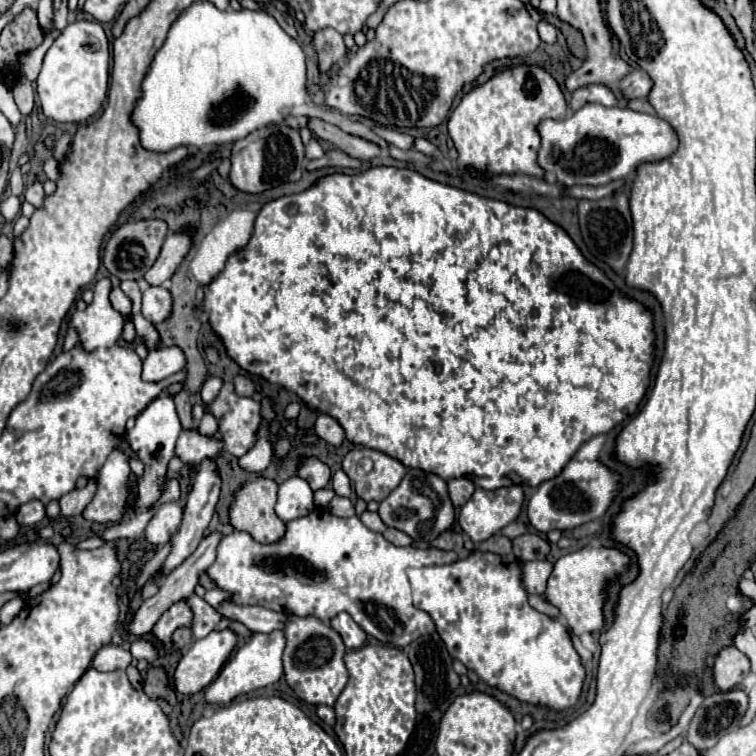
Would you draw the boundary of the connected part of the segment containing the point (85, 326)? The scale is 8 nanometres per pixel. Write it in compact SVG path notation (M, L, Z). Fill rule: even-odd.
M104 277L96 281L94 301L84 313L76 311L70 321L70 325L78 329L78 343L82 343L86 351L94 351L96 347L112 347L122 335L124 317L110 307L110 291L110 279Z

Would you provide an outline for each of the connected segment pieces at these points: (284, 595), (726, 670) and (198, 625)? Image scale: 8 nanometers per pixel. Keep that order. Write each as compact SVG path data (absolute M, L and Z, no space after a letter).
M316 507L314 511L310 511L308 515L300 517L300 519L294 519L294 521L288 521L288 531L284 535L284 539L280 539L280 543L274 543L274 545L262 545L262 543L256 543L248 533L242 533L242 531L234 531L232 535L226 535L222 541L220 541L220 547L218 547L218 555L216 555L216 561L212 563L212 567L208 569L208 575L216 581L216 585L220 589L226 589L226 591L232 591L234 597L232 601L238 603L238 605L262 605L262 607L268 607L272 611L288 611L288 613L294 613L298 617L316 617L320 619L322 623L328 623L334 615L338 615L340 611L346 611L368 635L372 635L374 639L378 639L380 643L384 645L394 645L394 647L404 647L408 643L412 643L412 639L416 639L416 635L426 635L426 633L434 633L434 623L430 619L430 615L426 611L420 611L418 607L414 607L412 603L412 591L410 591L410 577L406 575L406 567L424 567L424 565L444 565L444 563L454 563L458 559L458 555L454 551L440 551L440 549L420 549L420 547L396 547L392 545L390 541L386 541L380 533L374 533L370 531L356 515L352 517L336 517L332 515L328 509L324 507Z
M736 647L720 649L714 661L714 685L720 691L732 691L748 675L750 661Z
M198 595L188 597L188 603L190 603L192 611L194 611L194 621L192 621L193 638L194 640L204 638L216 629L222 615Z

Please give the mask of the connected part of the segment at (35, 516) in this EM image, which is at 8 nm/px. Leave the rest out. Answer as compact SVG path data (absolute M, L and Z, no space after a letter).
M34 499L34 501L28 501L28 503L24 503L22 507L20 507L20 513L16 511L16 521L20 523L20 525L36 525L38 521L42 521L44 519L44 505L38 501L38 499Z

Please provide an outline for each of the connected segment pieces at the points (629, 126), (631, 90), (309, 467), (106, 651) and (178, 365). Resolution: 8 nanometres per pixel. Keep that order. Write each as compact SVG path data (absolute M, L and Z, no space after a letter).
M588 103L574 115L564 119L542 119L538 123L542 139L538 149L538 165L562 185L608 185L624 175L632 175L636 165L658 161L674 153L678 139L672 127L660 117L636 113L628 107L604 107Z
M634 67L626 77L620 79L620 93L626 99L636 99L636 97L646 97L652 87L652 81L640 67Z
M314 457L304 459L304 463L300 465L298 475L310 483L312 491L318 491L318 489L322 489L322 487L326 487L330 483L330 469L322 461L318 461Z
M106 645L102 647L94 659L92 659L92 667L98 671L118 671L118 669L126 669L132 661L132 655L128 649L116 647L116 645Z
M176 345L172 347L156 347L148 353L148 357L144 359L144 373L142 379L144 381L160 381L166 379L174 373L178 373L180 369L186 367L186 357L184 351Z

